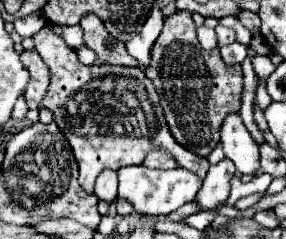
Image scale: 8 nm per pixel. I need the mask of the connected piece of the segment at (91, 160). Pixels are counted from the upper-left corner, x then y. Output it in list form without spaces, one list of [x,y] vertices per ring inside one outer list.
[[[53,24],[43,26],[43,30],[37,32],[33,38],[35,38],[35,50],[39,52],[39,56],[43,58],[43,62],[47,64],[47,68],[51,72],[51,84],[49,84],[47,94],[41,100],[39,108],[47,108],[53,112],[59,130],[65,134],[65,138],[69,140],[69,144],[73,148],[73,154],[75,154],[75,160],[77,160],[79,172],[81,172],[79,184],[87,192],[93,192],[95,178],[99,176],[101,170],[105,170],[105,168],[119,170],[129,164],[143,164],[145,154],[149,154],[151,150],[169,150],[169,154],[173,154],[173,158],[177,158],[177,166],[191,170],[201,180],[205,178],[207,168],[211,166],[209,160],[193,154],[191,150],[187,150],[173,138],[173,134],[169,132],[169,126],[165,122],[157,92],[141,68],[123,68],[123,66],[109,66],[109,64],[85,66],[79,62],[77,52],[69,50],[69,46],[65,46],[65,40],[53,30]]]

